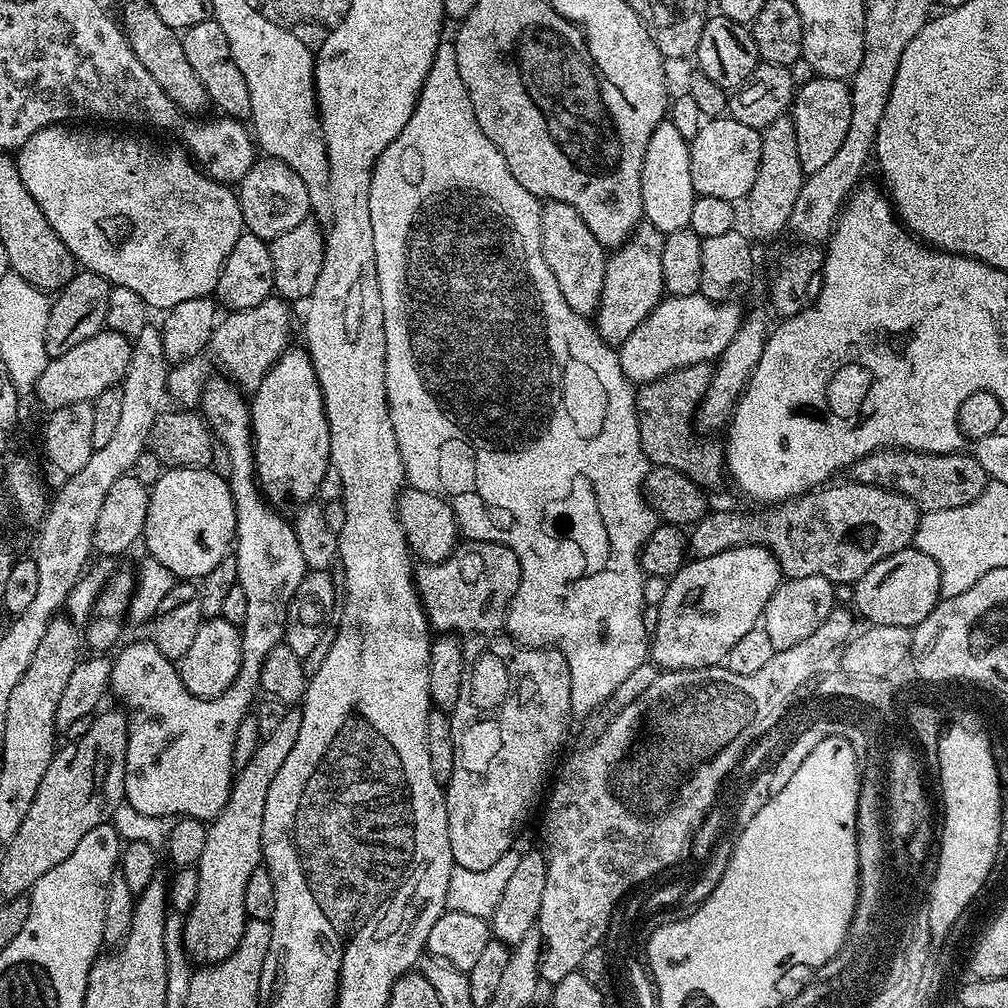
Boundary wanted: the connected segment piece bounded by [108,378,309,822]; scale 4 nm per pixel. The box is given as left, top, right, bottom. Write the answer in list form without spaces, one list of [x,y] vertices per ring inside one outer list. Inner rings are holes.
[[[209,379],[205,383],[198,408],[203,415],[204,423],[212,429],[213,437],[218,441],[219,447],[221,444],[225,454],[228,455],[226,479],[232,491],[236,578],[246,594],[246,618],[242,625],[244,653],[240,672],[234,678],[232,685],[220,696],[216,696],[213,700],[203,700],[201,696],[195,696],[190,694],[190,690],[186,690],[177,665],[164,657],[151,639],[145,638],[137,644],[126,645],[125,643],[115,653],[117,656],[112,660],[112,673],[108,683],[111,695],[113,697],[116,695],[124,703],[122,708],[128,717],[125,801],[142,814],[154,814],[165,818],[189,816],[205,822],[215,820],[230,798],[234,779],[232,755],[238,726],[241,725],[244,717],[249,715],[257,699],[256,692],[261,691],[260,675],[262,662],[266,662],[266,654],[270,654],[270,650],[277,648],[285,639],[285,625],[290,620],[288,607],[292,595],[298,590],[305,573],[309,571],[302,558],[302,549],[298,547],[295,527],[289,521],[287,524],[280,517],[283,515],[264,499],[256,479],[256,455],[252,453],[252,414],[249,401],[245,393],[237,388],[231,379],[220,379],[224,380]]]

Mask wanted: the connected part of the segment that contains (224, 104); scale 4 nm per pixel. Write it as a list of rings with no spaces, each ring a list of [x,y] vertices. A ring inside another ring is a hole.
[[[209,18],[198,22],[194,26],[183,29],[180,41],[182,50],[186,50],[186,59],[190,66],[194,66],[194,74],[198,74],[198,82],[206,90],[211,107],[217,108],[217,113],[229,116],[231,120],[247,121],[252,115],[250,110],[250,86],[246,86],[246,77],[242,70],[238,70],[238,62],[234,62],[234,54],[230,54],[230,42],[226,42],[226,33],[222,31],[222,26],[214,18]]]

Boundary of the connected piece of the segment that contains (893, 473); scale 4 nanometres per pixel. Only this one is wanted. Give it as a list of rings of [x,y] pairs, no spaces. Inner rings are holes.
[[[882,448],[879,452],[873,452],[854,462],[850,475],[857,484],[878,486],[909,496],[919,506],[921,513],[966,506],[974,502],[974,498],[978,498],[990,483],[982,466],[973,456],[963,451],[930,454],[912,452],[909,448]]]

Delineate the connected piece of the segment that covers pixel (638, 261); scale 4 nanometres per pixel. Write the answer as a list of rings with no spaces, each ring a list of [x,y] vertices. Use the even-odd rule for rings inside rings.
[[[642,222],[631,236],[605,259],[600,305],[594,313],[596,333],[605,344],[619,346],[638,330],[638,326],[660,305],[665,295],[662,282],[662,246],[665,233],[650,223]]]

